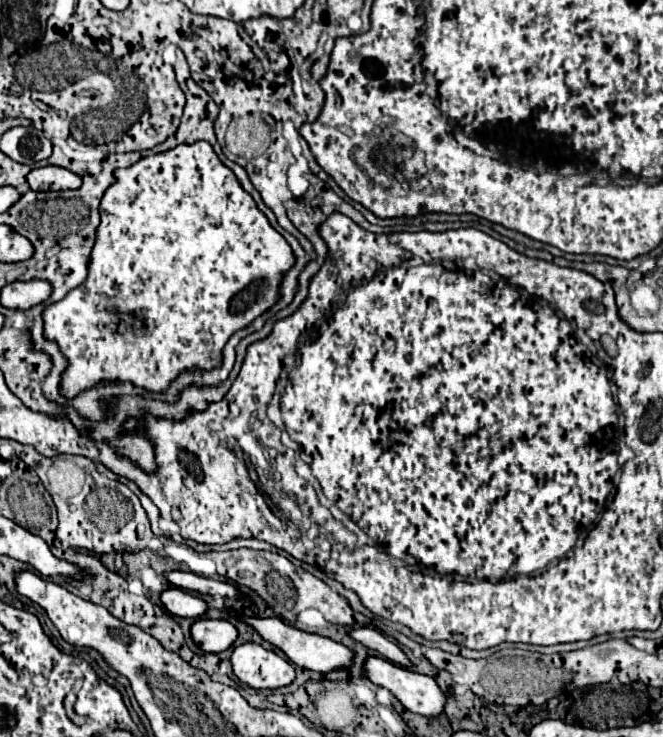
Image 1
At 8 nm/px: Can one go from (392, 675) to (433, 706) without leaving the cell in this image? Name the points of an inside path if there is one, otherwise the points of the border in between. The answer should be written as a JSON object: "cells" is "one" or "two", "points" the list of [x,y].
{"cells":"one","points":[[430,694]]}

